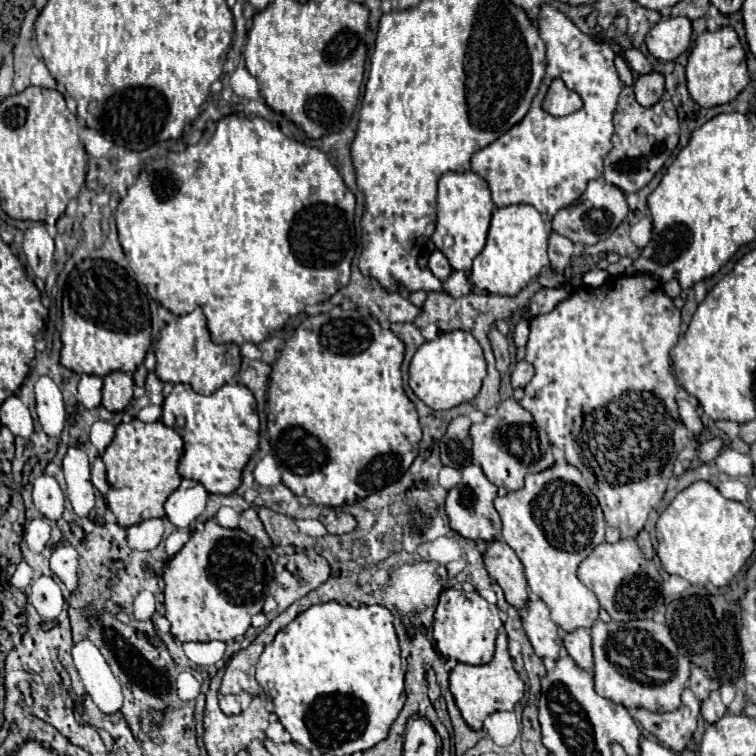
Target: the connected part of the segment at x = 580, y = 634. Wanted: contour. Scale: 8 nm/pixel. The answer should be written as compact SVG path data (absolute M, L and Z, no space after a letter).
M578 628L564 636L564 648L574 658L576 666L580 670L594 672L594 656L592 656L592 638L590 632L584 628Z

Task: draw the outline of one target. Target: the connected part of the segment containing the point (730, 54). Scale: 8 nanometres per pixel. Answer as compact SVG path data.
M720 28L716 32L702 32L694 48L688 56L686 64L686 80L688 80L688 92L696 104L702 108L712 108L726 104L734 100L750 82L748 70L746 70L746 54L740 46L738 34L732 28Z

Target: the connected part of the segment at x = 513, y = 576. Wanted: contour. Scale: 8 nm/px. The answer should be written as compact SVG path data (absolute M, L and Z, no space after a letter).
M494 540L488 544L484 562L488 574L504 590L506 602L522 610L524 602L528 602L530 598L530 592L528 592L528 580L524 578L524 566L516 556L516 552L504 540Z

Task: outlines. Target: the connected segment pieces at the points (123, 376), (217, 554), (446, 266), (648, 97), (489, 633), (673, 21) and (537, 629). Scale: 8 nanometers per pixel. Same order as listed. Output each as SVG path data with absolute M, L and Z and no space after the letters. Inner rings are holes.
M110 372L104 376L102 388L102 406L108 412L122 412L132 400L134 382L126 372Z
M208 520L202 532L192 532L184 548L168 560L168 570L164 572L164 616L172 624L172 636L180 642L210 642L210 640L240 640L250 628L250 618L262 612L264 600L270 596L268 590L268 554L266 548L248 536L244 530L226 530L214 520Z
M436 250L436 252L432 252L432 256L430 256L430 262L428 262L428 268L430 268L430 272L438 278L438 280L448 280L450 278L450 274L452 274L452 266L450 266L450 262L448 262L448 258L440 252L440 250Z
M660 72L638 76L638 80L634 82L634 92L636 92L636 100L642 106L656 104L664 94L664 76Z
M446 588L440 594L440 602L434 614L434 640L436 648L444 658L454 658L464 664L486 664L494 656L494 640L502 628L500 610L488 604L478 592L464 592Z
M684 16L660 20L646 36L646 46L658 60L674 60L688 50L692 40L692 24Z
M532 598L526 606L526 612L528 612L528 616L522 622L524 622L524 630L528 634L530 644L534 646L536 656L540 656L542 660L560 658L562 634L560 634L558 626L552 622L546 604L538 598Z

